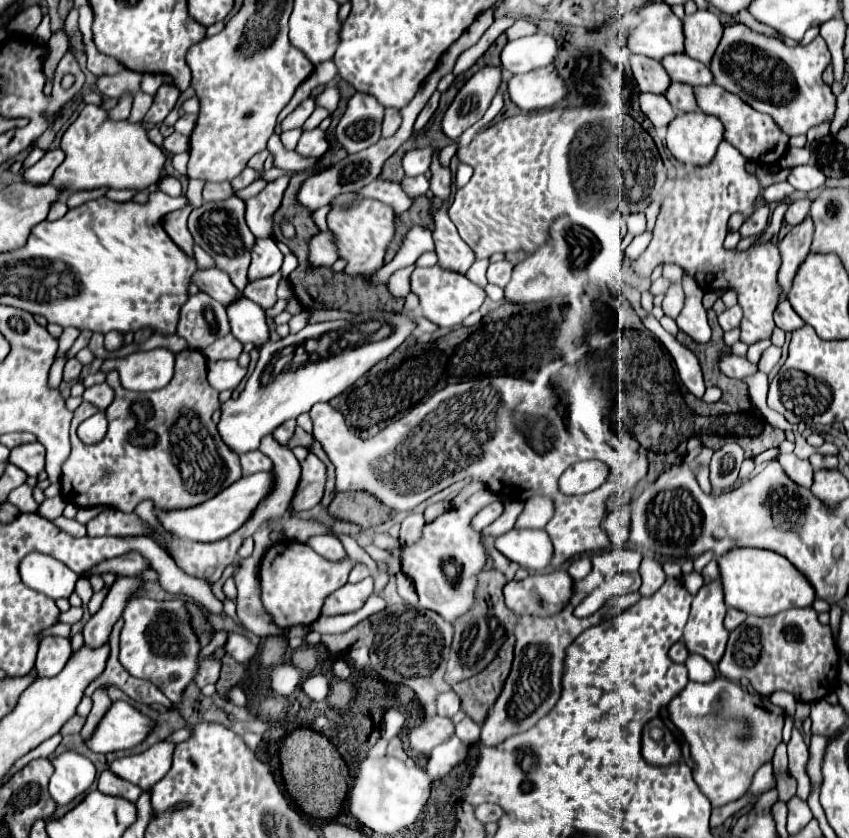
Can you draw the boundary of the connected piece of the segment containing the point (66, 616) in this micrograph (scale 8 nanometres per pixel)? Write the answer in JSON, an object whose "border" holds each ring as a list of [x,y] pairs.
{"border":[[[71,607],[69,611],[65,611],[65,613],[59,615],[59,621],[73,625],[73,623],[77,623],[81,619],[81,615],[83,615],[83,607]]]}

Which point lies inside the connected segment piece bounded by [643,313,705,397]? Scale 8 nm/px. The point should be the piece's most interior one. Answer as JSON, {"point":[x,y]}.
{"point":[686,361]}

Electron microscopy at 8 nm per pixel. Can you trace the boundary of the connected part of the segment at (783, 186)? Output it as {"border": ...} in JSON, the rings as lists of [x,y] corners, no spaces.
{"border":[[[783,181],[783,183],[775,183],[775,185],[769,185],[769,187],[763,189],[763,197],[765,197],[765,201],[769,201],[769,203],[785,201],[785,199],[789,199],[793,193],[795,193],[795,189],[793,189],[787,181]]]}

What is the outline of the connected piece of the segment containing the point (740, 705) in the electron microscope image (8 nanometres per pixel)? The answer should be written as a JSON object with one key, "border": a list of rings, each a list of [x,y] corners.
{"border":[[[721,675],[711,683],[689,681],[667,709],[671,721],[691,745],[691,757],[697,763],[693,777],[713,807],[743,797],[757,769],[773,757],[775,747],[781,743],[783,709],[773,705],[769,697],[745,691]]]}

